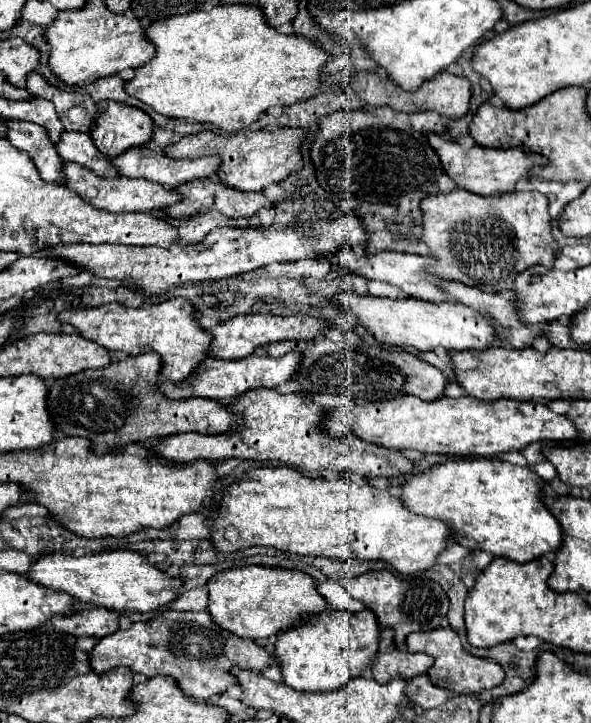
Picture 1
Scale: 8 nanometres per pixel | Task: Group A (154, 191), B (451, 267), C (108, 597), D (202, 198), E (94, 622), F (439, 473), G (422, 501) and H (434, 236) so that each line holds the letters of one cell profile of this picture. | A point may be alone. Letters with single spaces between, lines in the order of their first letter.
A
B H
C
D
E
F G

